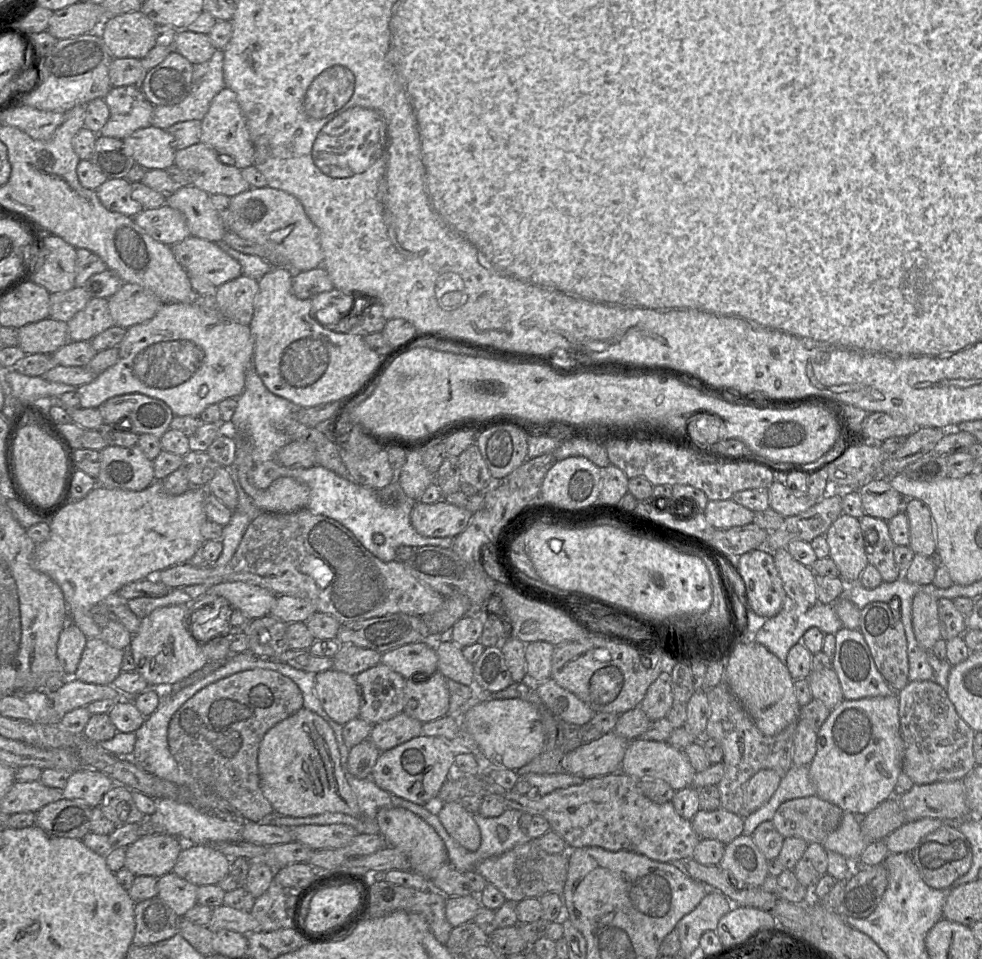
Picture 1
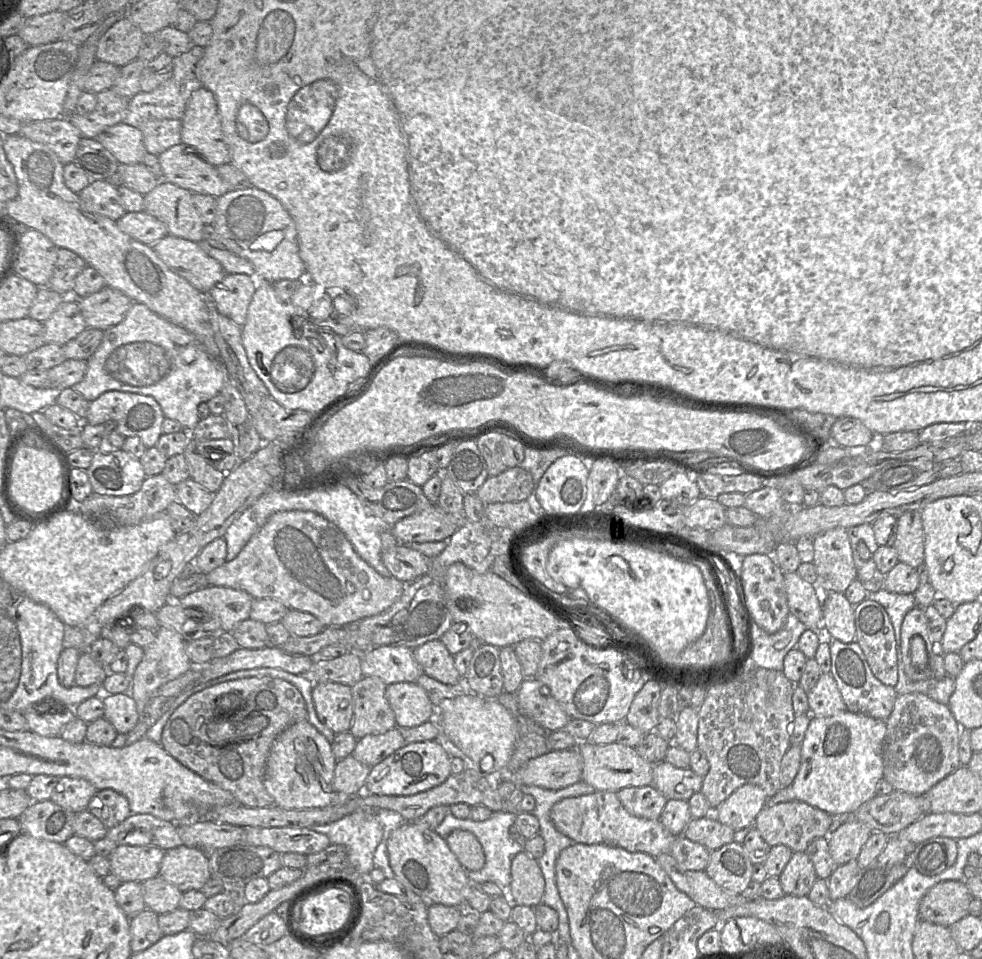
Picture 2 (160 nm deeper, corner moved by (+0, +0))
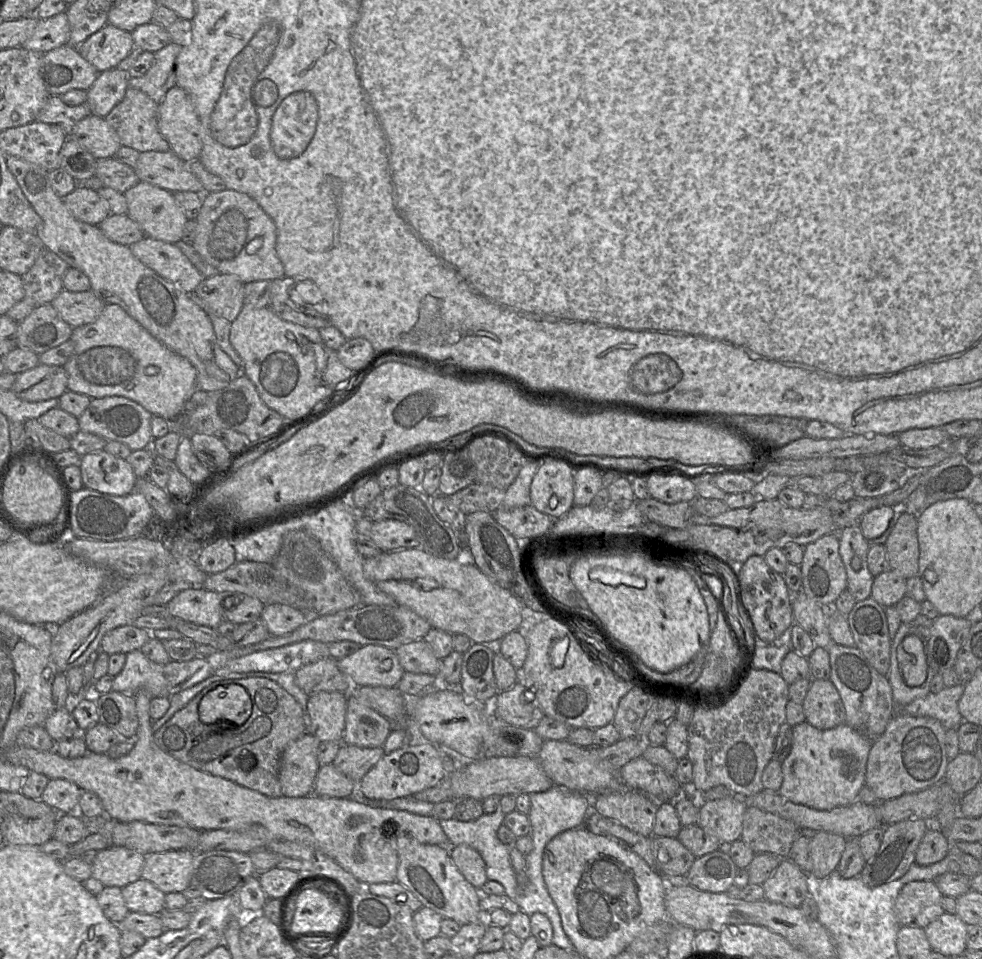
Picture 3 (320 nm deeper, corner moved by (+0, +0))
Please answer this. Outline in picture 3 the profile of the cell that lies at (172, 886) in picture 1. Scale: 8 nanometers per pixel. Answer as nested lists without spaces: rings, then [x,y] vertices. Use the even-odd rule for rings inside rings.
[[[142,878],[123,887],[122,895],[130,912],[159,915],[165,909],[166,894]]]

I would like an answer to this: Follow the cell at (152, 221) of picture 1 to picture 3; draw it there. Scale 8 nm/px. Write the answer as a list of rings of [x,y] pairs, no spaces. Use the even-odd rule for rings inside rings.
[[[110,214],[99,225],[101,232],[111,241],[130,246],[145,234],[137,222],[127,214]]]

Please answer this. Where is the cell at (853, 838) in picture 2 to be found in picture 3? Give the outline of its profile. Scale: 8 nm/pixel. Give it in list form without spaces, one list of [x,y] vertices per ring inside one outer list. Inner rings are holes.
[[[816,832],[809,842],[809,855],[812,860],[810,877],[819,881],[837,869],[847,839],[830,832]]]

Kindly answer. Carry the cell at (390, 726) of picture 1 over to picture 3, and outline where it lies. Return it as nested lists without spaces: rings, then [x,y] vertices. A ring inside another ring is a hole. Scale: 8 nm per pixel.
[[[342,744],[332,764],[346,777],[359,783],[384,754],[383,747],[363,748]]]

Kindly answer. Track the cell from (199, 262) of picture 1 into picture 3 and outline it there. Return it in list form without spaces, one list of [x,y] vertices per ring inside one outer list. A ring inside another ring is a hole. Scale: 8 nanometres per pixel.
[[[144,236],[129,247],[138,260],[186,293],[194,293],[204,278],[175,243]]]

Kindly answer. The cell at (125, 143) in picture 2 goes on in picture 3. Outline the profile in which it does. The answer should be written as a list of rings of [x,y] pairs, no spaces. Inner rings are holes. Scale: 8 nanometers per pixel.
[[[93,114],[78,121],[69,137],[76,139],[96,159],[112,158],[121,146],[116,129],[104,117]]]

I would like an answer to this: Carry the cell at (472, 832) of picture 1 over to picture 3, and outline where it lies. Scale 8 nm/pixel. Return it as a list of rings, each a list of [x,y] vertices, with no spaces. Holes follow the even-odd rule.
[[[465,844],[450,846],[449,851],[453,863],[465,879],[480,890],[488,881],[486,864],[480,853]]]

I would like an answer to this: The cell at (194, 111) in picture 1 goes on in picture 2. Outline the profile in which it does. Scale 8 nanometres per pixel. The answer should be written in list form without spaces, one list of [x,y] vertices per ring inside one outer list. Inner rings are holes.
[[[193,46],[193,48],[179,56],[172,57],[172,77],[151,92],[140,91],[130,99],[128,108],[122,123],[139,128],[149,119],[182,119],[187,103],[194,91],[202,87],[196,74],[196,66],[204,54],[204,47]]]

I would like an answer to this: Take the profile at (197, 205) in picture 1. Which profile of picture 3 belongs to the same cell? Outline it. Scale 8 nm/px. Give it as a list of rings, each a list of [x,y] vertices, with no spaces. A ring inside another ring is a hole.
[[[139,181],[123,194],[128,205],[126,214],[138,223],[145,236],[173,244],[182,239],[184,225],[188,219],[172,192],[148,182]]]

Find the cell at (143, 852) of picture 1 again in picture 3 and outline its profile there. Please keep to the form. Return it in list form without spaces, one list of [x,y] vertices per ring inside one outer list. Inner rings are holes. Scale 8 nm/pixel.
[[[110,846],[98,851],[93,859],[92,878],[99,880],[105,887],[123,888],[141,878],[144,863],[145,855],[123,846]]]

